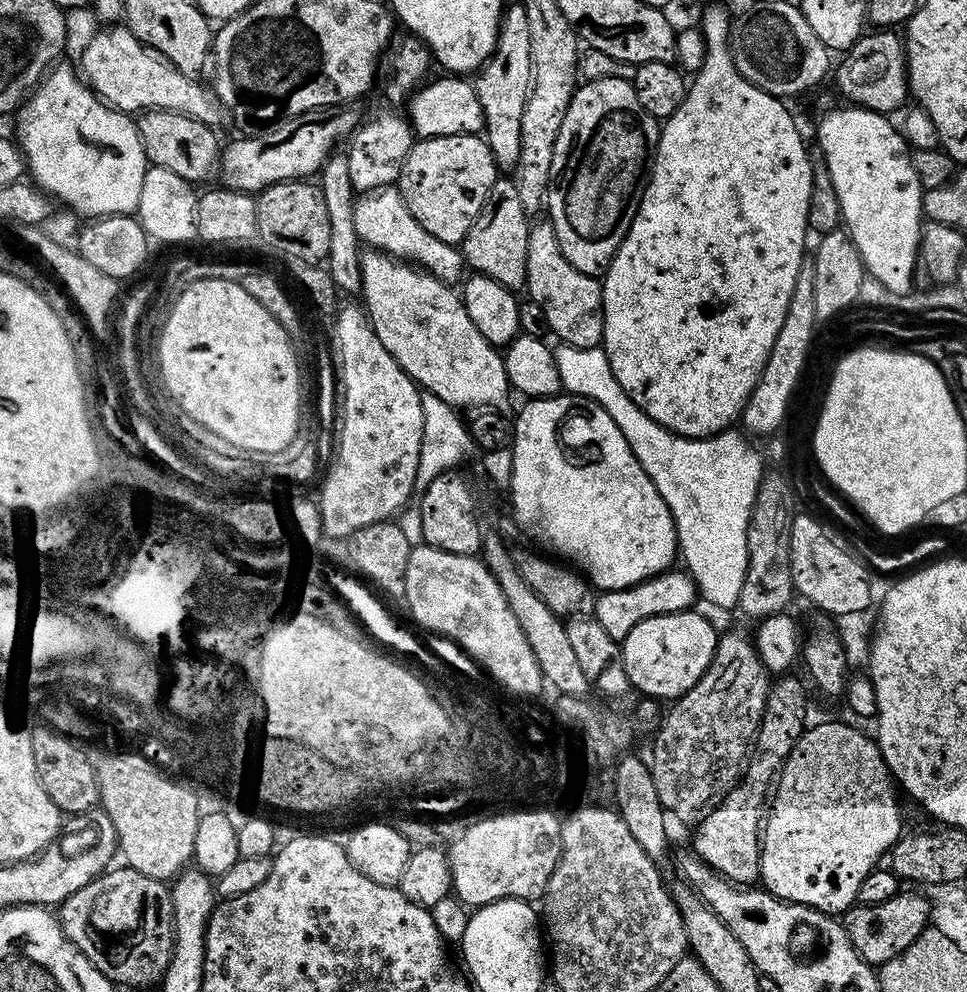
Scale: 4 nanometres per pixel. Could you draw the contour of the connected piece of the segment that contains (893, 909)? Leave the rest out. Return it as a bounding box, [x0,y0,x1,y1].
[842,890,932,966]

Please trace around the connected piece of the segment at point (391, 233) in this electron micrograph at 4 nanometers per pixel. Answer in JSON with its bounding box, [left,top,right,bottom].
[353,187,466,282]

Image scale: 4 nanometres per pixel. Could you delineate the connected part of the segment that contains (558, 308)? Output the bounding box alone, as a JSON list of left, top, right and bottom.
[538,266,604,348]

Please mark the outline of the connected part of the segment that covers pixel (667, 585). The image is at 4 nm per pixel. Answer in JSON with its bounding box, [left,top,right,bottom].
[591,571,698,642]

